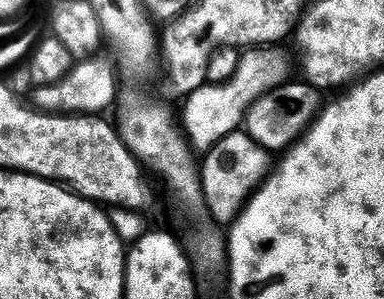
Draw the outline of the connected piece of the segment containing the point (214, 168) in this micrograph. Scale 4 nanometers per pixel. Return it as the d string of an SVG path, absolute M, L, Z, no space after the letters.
M236 132L225 136L212 150L201 158L201 177L203 179L203 201L205 210L216 223L234 223L247 205L245 194L254 194L273 173L272 151L265 149L251 139L246 132Z

